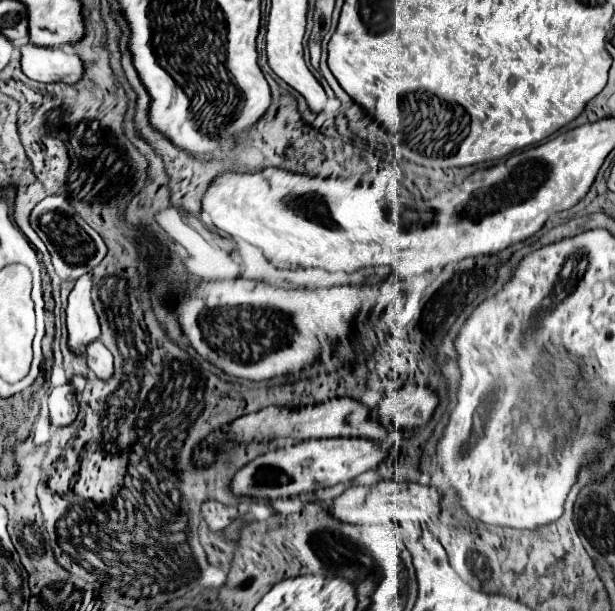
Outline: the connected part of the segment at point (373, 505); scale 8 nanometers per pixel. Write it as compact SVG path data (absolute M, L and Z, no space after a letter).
M380 481L374 485L358 485L358 487L348 487L342 495L338 495L334 499L332 505L328 505L328 513L344 523L352 523L352 525L364 525L364 523L386 523L386 519L390 521L414 521L414 523L424 523L428 519L438 517L440 513L440 493L430 487L430 485L420 485L420 483L402 483L402 481Z

